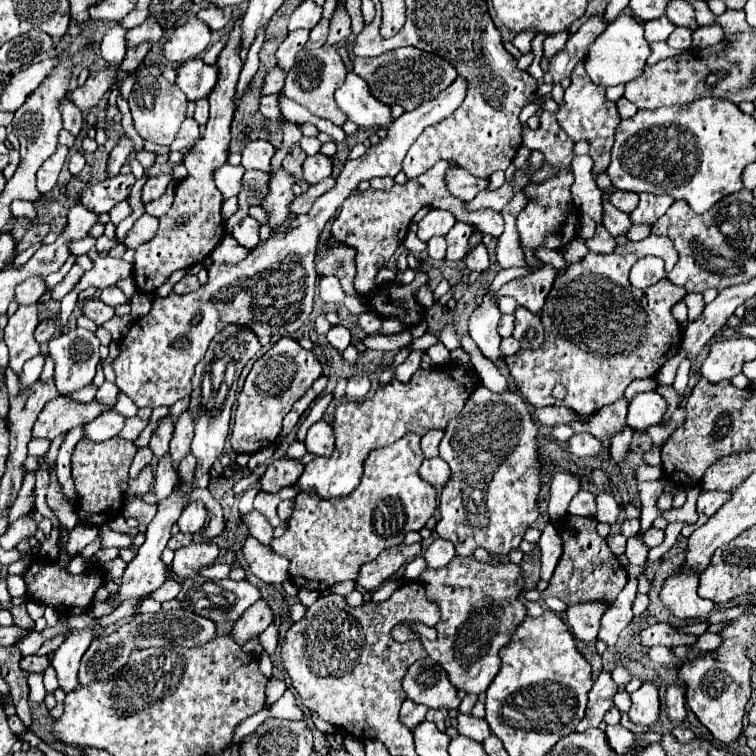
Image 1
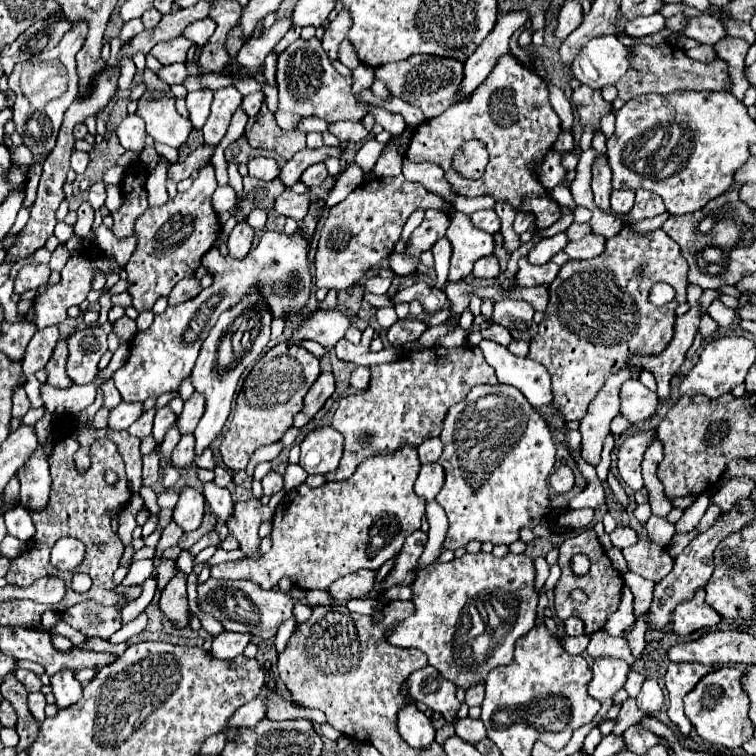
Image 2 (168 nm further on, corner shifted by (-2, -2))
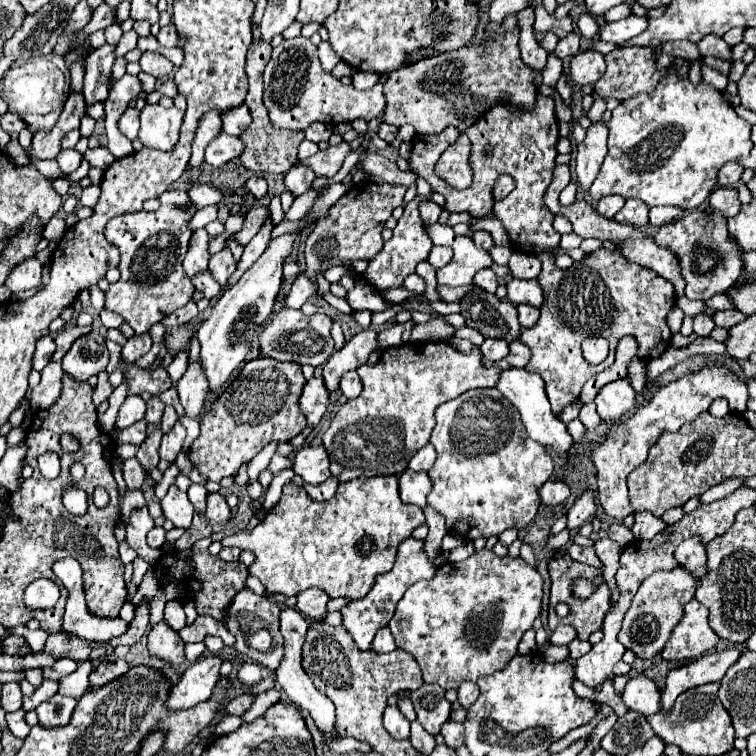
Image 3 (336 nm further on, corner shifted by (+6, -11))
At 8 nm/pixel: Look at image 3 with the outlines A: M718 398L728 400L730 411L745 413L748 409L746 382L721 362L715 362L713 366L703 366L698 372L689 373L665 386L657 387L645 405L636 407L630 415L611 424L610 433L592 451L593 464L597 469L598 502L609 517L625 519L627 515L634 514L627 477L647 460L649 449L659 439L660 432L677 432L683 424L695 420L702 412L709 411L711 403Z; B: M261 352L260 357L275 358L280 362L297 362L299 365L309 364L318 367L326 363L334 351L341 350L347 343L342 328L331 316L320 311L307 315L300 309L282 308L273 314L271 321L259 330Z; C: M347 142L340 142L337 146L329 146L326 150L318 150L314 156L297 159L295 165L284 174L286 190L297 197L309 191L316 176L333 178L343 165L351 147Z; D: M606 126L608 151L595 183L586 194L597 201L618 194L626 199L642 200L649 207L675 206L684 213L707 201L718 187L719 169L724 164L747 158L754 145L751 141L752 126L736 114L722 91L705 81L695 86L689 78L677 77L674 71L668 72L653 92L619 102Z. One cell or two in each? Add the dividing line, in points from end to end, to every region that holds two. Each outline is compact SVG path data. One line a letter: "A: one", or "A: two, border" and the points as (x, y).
A: one
B: two, border (334, 321), (330, 326), (330, 336), (335, 350)
C: two, border (295, 165), (306, 165), (316, 175)
D: one

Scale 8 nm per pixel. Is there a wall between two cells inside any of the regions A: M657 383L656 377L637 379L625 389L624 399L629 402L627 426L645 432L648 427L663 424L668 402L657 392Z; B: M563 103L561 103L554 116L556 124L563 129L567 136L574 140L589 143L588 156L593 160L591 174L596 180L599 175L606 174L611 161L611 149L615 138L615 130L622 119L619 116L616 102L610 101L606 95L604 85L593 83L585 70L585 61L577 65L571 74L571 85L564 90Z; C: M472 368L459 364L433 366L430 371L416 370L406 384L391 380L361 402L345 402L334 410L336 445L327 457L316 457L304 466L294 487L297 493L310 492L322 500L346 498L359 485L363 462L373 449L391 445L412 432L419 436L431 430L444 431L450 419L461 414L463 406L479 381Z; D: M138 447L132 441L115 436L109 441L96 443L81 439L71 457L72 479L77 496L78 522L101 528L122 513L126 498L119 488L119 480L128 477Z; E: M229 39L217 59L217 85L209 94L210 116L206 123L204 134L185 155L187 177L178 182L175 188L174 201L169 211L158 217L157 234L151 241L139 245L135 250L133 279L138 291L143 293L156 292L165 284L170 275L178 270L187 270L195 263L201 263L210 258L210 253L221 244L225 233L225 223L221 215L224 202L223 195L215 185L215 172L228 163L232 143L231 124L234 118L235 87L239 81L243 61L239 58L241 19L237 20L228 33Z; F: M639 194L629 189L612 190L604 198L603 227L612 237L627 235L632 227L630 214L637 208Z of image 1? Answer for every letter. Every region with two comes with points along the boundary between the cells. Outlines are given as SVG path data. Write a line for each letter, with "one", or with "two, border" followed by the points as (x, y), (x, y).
A: two, border (656, 390), (651, 389), (639, 392), (630, 402)
B: one
C: one
D: one
E: one
F: two, border (607, 196), (610, 204), (629, 214)

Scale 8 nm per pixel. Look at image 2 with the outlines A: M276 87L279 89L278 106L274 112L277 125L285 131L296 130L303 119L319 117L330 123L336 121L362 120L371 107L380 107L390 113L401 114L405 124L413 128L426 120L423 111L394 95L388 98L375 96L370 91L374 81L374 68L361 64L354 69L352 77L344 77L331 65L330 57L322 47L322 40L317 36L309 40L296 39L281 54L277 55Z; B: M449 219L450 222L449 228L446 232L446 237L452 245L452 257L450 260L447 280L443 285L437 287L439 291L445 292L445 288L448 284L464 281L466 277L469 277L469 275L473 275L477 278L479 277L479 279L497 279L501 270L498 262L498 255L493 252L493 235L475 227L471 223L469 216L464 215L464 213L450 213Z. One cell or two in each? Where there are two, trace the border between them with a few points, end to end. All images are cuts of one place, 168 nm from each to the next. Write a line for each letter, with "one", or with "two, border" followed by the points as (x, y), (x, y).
A: two, border (351, 77), (353, 81), (351, 89), (356, 94), (364, 88), (369, 89)
B: two, border (493, 254), (479, 258), (473, 264), (472, 274)

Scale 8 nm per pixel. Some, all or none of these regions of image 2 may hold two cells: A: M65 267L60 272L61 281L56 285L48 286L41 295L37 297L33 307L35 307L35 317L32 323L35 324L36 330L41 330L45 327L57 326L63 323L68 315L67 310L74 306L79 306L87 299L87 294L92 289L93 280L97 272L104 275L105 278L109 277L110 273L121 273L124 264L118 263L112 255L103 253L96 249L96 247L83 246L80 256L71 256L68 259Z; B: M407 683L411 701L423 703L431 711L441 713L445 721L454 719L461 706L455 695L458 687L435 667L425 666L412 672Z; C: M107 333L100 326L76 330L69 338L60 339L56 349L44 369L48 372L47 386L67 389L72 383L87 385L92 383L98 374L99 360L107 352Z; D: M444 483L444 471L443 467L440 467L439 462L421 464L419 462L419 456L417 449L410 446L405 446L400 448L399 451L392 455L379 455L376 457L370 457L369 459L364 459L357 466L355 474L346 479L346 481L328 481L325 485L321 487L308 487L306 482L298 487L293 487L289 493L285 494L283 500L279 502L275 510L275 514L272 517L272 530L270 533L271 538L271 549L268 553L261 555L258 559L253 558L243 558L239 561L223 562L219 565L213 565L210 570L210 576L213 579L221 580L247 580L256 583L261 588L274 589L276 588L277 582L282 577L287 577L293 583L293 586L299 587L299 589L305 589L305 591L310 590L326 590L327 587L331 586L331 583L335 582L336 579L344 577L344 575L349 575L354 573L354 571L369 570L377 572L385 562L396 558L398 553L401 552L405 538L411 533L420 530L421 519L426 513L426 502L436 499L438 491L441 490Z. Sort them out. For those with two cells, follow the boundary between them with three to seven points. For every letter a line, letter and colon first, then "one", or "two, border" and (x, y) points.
A: one
B: one
C: two, border (68, 338), (65, 369), (72, 382)
D: two, border (421, 464), (413, 483), (413, 489), (426, 501)

